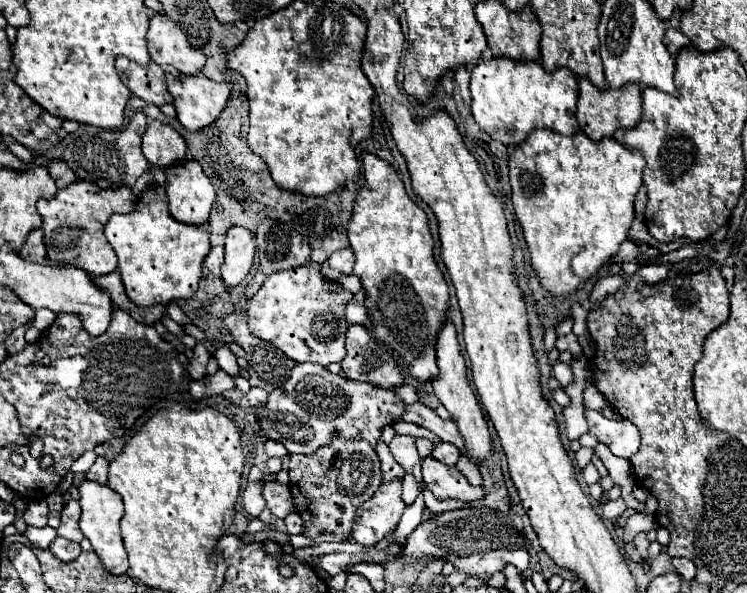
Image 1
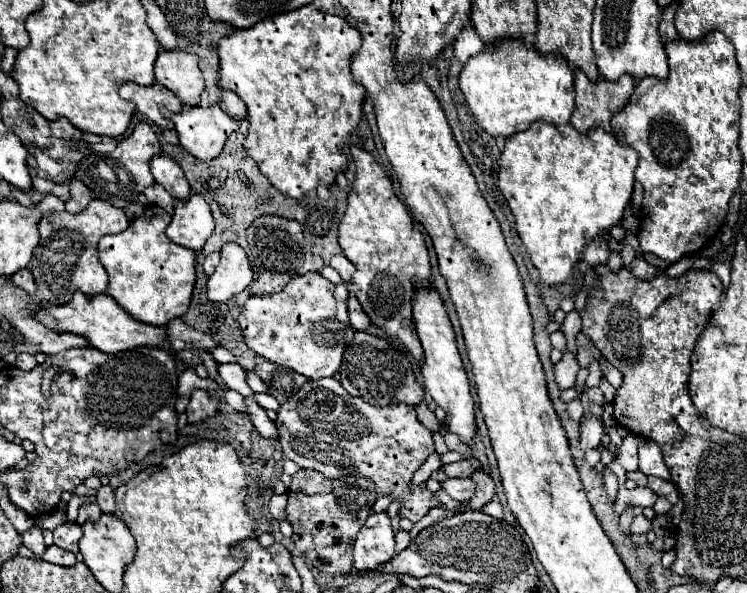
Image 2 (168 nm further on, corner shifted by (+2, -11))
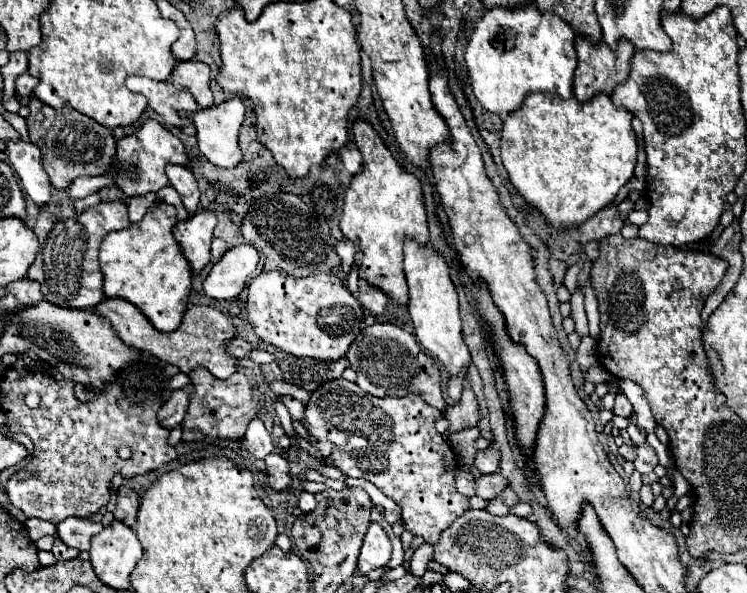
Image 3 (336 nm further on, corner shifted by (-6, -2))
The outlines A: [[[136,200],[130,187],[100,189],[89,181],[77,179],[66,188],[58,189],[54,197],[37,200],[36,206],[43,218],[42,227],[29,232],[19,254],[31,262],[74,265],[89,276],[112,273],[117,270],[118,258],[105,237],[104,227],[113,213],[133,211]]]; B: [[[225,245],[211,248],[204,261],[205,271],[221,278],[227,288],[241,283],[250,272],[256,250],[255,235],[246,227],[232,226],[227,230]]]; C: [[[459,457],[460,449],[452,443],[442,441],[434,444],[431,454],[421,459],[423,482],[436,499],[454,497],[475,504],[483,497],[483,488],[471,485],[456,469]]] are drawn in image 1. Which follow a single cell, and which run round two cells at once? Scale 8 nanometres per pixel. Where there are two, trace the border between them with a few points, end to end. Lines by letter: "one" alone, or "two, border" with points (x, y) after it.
A: two, border (42, 227), (46, 246), (45, 258), (47, 260)
B: two, border (224, 246), (223, 260), (219, 268), (221, 277)
C: two, border (429, 455), (445, 464), (452, 464), (454, 466)

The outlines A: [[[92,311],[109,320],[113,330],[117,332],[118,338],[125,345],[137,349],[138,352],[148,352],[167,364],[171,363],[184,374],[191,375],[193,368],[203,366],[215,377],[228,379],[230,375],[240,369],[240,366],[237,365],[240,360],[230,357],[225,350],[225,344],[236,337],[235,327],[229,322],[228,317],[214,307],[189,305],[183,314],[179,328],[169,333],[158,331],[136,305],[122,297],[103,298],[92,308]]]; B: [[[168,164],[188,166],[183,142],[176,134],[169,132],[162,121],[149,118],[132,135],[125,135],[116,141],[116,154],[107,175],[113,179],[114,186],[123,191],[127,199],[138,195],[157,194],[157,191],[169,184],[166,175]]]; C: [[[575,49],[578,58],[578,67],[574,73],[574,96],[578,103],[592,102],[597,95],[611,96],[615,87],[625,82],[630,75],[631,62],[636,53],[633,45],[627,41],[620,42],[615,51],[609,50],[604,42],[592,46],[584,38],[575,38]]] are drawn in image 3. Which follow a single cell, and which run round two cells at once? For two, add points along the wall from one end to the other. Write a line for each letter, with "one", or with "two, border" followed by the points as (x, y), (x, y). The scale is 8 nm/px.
A: one
B: one
C: one

